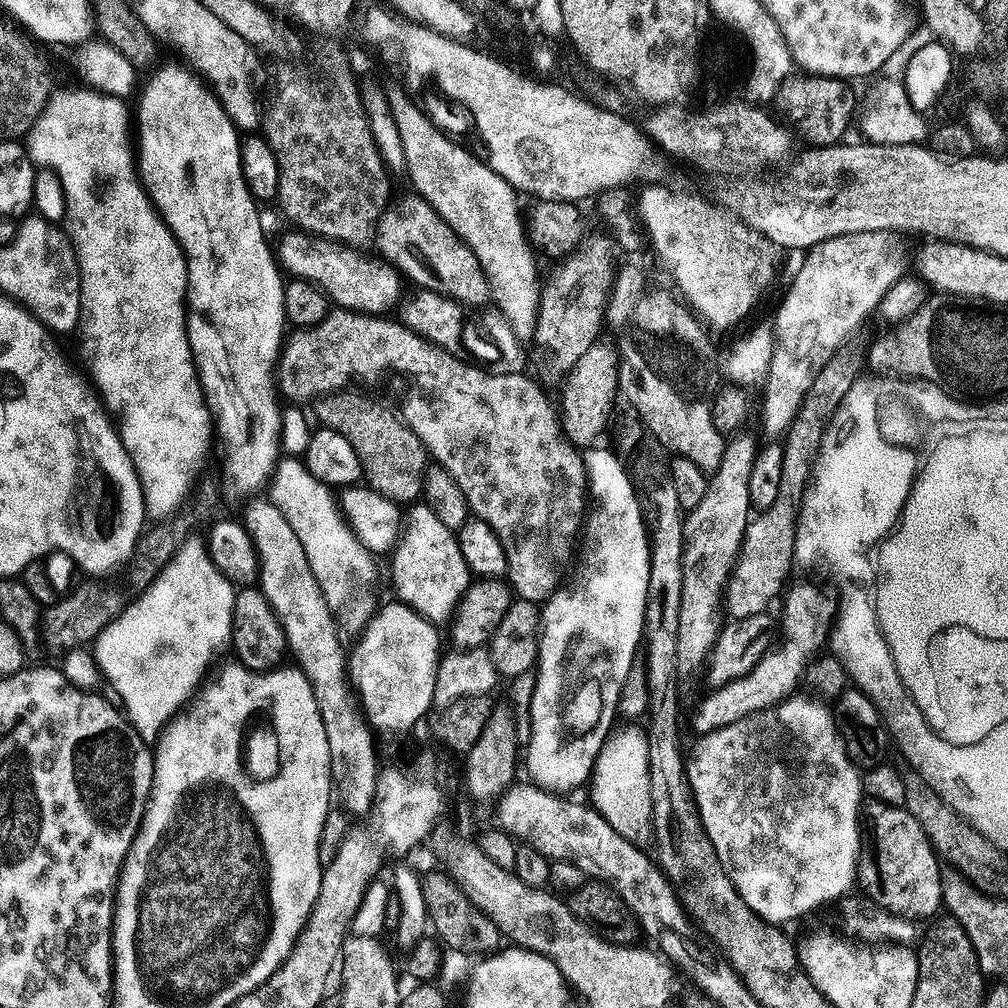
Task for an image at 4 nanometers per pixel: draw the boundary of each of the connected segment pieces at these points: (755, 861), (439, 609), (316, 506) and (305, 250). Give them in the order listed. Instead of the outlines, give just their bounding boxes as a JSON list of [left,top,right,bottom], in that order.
[[686,694,866,926],[391,502,474,626],[271,459,380,635],[278,230,405,317]]

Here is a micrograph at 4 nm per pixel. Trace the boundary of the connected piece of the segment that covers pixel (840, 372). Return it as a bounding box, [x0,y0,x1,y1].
[726,355,861,621]

